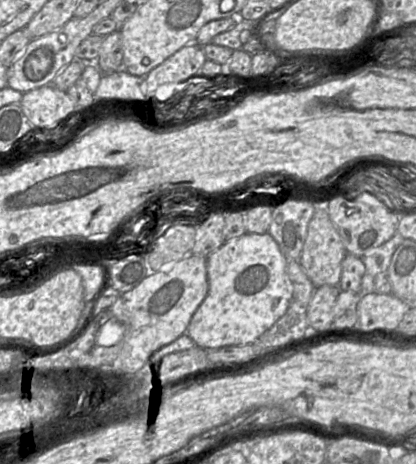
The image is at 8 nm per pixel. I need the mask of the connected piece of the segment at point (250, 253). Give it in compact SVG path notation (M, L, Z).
M245 233L226 240L207 257L208 293L194 313L186 334L201 348L220 348L253 343L287 311L293 284L286 273L287 260L269 234Z

